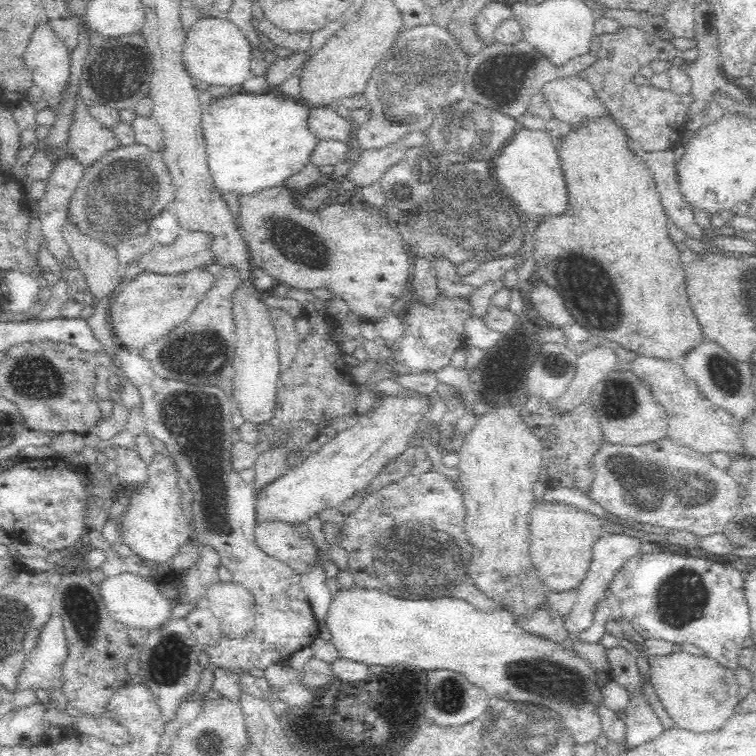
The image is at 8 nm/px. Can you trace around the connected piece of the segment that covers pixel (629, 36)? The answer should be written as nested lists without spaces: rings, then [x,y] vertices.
[[[621,27],[615,33],[604,33],[599,38],[598,60],[580,74],[591,82],[596,95],[600,96],[610,111],[613,122],[630,138],[638,140],[646,152],[666,150],[670,136],[682,142],[685,138],[687,107],[691,102],[689,94],[674,95],[669,90],[655,89],[652,85],[640,86],[632,81],[638,70],[652,60],[672,61],[678,58],[678,49],[670,41],[662,40],[634,27]]]

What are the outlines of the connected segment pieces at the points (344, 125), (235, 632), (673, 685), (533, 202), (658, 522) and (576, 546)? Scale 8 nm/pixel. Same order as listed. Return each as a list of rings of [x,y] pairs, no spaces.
[[[334,106],[316,107],[311,113],[309,120],[310,130],[321,140],[336,140],[350,146],[354,140],[358,141],[358,126],[352,118],[346,120],[334,110]]]
[[[212,584],[201,604],[218,620],[224,638],[240,640],[255,626],[254,598],[238,584]]]
[[[674,652],[662,660],[650,660],[650,672],[654,672],[653,688],[675,727],[692,732],[714,732],[739,710],[742,700],[735,671],[722,666],[717,660]]]
[[[522,127],[512,142],[505,144],[501,154],[494,159],[494,176],[503,187],[506,186],[514,210],[535,226],[544,219],[562,216],[569,211],[567,182],[560,168],[558,150],[546,131],[532,131]]]
[[[666,438],[635,447],[614,446],[604,442],[593,460],[596,476],[589,498],[624,521],[678,529],[697,539],[724,532],[739,508],[742,487],[726,471],[717,469],[707,454],[678,446]]]
[[[539,501],[530,513],[529,523],[532,530],[530,556],[544,586],[560,595],[577,593],[593,561],[592,546],[605,535],[600,519],[565,503]]]

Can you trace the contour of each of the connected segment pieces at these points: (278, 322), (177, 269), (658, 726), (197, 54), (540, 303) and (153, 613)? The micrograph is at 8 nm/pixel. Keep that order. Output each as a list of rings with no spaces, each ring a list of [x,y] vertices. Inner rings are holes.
[[[271,308],[270,318],[278,339],[279,357],[282,372],[295,359],[297,348],[302,341],[296,331],[296,318],[293,318],[282,308]]]
[[[183,231],[172,246],[154,245],[150,252],[143,254],[138,263],[141,272],[157,275],[177,275],[200,269],[210,262],[207,236],[201,232]]]
[[[637,696],[637,702],[624,711],[625,737],[631,748],[649,743],[666,731],[662,722],[646,701]]]
[[[224,15],[198,19],[182,42],[182,64],[186,73],[195,82],[202,80],[210,85],[227,86],[237,90],[251,76],[250,43],[238,26]]]
[[[533,282],[529,298],[535,306],[534,309],[539,311],[545,321],[553,322],[554,326],[560,328],[575,321],[566,310],[563,297],[551,286],[545,287],[542,283]]]
[[[120,574],[118,578],[107,578],[101,584],[101,594],[108,613],[114,619],[131,629],[140,629],[142,632],[161,630],[168,626],[172,619],[174,605],[159,592],[155,582],[147,582],[142,578],[135,578],[132,574]]]

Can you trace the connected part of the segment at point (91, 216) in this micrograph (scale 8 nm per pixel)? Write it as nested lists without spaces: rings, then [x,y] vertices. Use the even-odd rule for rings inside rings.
[[[122,145],[85,170],[70,196],[64,226],[74,227],[80,236],[116,250],[123,238],[148,235],[151,220],[170,210],[174,201],[175,188],[163,156],[150,153],[142,145]]]

